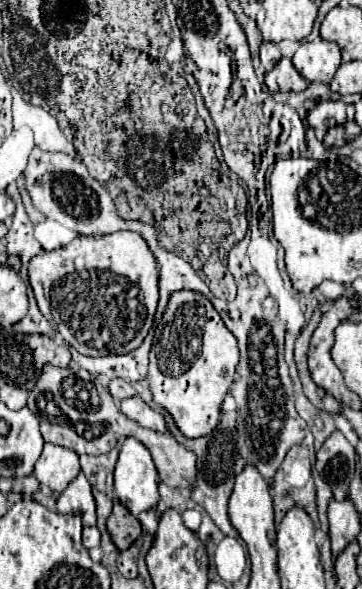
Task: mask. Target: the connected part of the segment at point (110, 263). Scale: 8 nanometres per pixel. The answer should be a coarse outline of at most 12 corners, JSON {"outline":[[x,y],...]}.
{"outline":[[137,232],[29,260],[41,314],[85,356],[127,354],[159,300]]}

